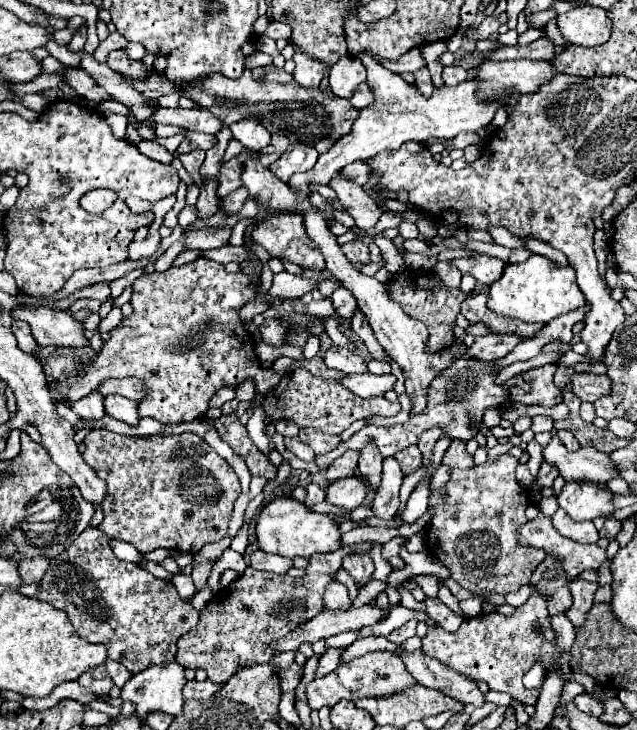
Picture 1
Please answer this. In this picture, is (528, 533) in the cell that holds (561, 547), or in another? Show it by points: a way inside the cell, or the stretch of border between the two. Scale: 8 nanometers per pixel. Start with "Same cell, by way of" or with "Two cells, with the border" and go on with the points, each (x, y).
Same cell, by way of (543, 539)

